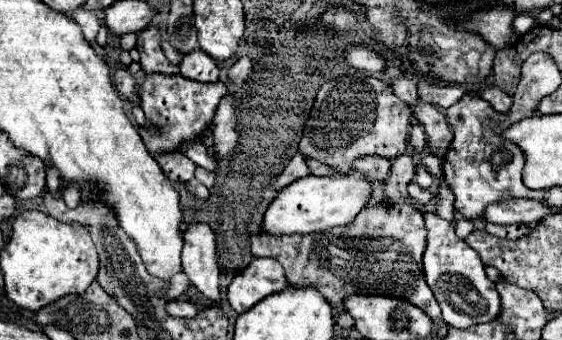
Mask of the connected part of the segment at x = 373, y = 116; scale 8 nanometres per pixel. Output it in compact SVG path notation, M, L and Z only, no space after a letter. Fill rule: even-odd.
M353 71L349 75L325 81L319 87L317 97L313 101L311 115L305 123L305 131L303 131L303 139L299 143L299 151L311 159L317 159L317 161L323 161L323 163L335 167L341 173L349 173L353 167L353 161L359 157L377 155L377 157L393 159L393 157L401 155L403 151L407 151L411 127L413 127L413 111L407 103L403 103L393 93L393 87L389 83L385 83L377 77L369 77L361 71Z

